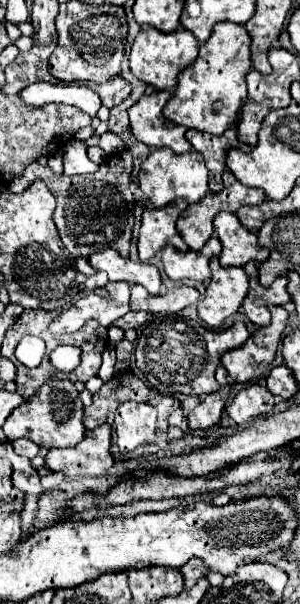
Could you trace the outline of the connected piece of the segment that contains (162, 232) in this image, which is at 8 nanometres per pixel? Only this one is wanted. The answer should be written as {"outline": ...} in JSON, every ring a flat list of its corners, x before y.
{"outline":[[175,201,161,209,145,209,143,211,139,241,137,241,141,261,149,261,165,245,175,245,177,249,187,251,187,245,175,227,175,221,181,215,183,207,185,207,185,203,181,205,179,201]]}

